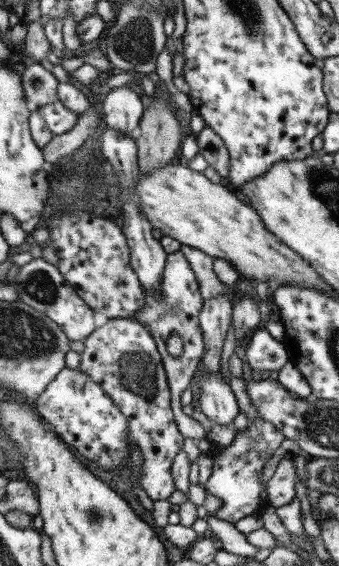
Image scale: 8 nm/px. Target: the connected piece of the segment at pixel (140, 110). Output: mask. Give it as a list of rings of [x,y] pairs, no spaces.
[[[117,87],[99,99],[106,125],[136,138],[145,113],[145,103],[131,87]]]

